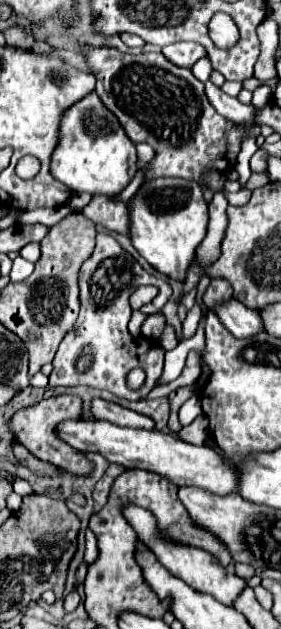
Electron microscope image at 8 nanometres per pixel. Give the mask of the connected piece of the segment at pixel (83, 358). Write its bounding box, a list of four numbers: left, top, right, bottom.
[50,234,172,400]

